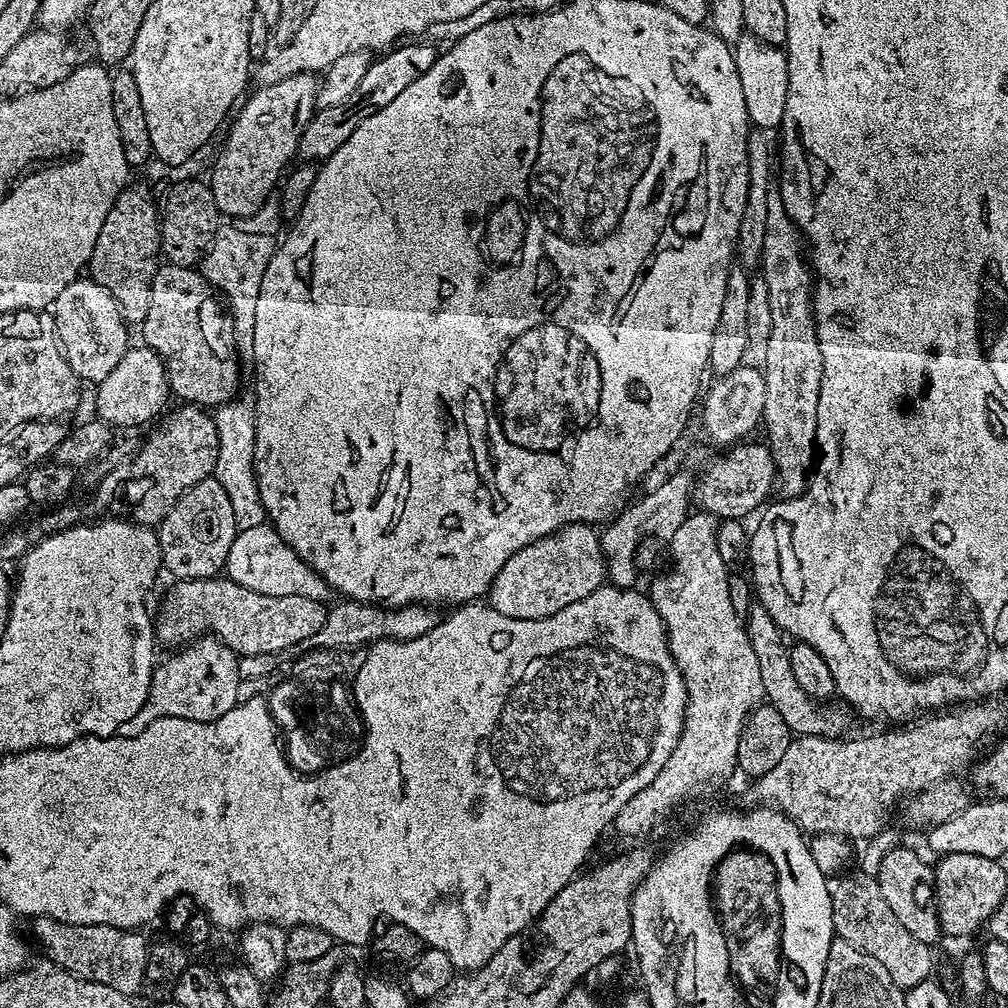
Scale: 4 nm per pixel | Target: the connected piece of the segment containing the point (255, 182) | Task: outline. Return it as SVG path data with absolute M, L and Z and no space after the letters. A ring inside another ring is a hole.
M299 72L282 78L282 82L257 87L257 92L239 105L240 113L238 108L236 121L224 140L224 149L212 164L210 179L214 202L225 217L252 215L273 195L282 180L280 168L287 169L293 163L292 156L294 160L300 147L302 130L306 130L310 118L318 110L317 87L318 80L313 73Z

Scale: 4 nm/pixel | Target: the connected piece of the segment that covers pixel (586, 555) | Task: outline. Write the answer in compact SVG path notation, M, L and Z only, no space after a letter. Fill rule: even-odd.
M567 524L514 553L498 570L486 600L497 613L537 620L558 614L558 610L594 594L605 580L606 557L600 545L600 532L591 524Z

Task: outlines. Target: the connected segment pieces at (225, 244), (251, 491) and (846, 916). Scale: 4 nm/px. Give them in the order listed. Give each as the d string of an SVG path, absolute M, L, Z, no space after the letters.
M228 226L216 231L212 244L204 254L202 275L226 301L227 311L236 327L236 351L241 357L252 354L254 342L254 310L258 310L258 290L262 290L262 274L276 252L277 241L266 234L244 234Z
M233 398L214 408L218 430L218 462L214 479L222 482L222 490L230 498L237 529L253 528L265 523L266 513L262 506L262 494L258 490L254 470L254 442L256 441L256 405L251 399Z
M845 871L834 875L828 882L830 906L832 907L832 927L839 939L858 946L866 954L878 958L890 978L898 987L905 990L918 986L918 982L929 979L932 973L932 951L929 945L918 942L898 918L894 918L894 910L882 898L882 890L878 886L875 875L864 872Z

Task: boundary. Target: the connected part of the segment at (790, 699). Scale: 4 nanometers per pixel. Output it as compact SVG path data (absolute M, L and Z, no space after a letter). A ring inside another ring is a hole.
M753 606L746 617L746 627L750 646L754 646L754 655L758 657L758 670L762 674L762 686L767 703L772 704L786 721L786 726L796 736L839 736L844 732L851 722L852 716L849 705L844 702L817 702L808 696L806 690L798 684L794 678L794 670L790 670L790 644L785 633L774 622L774 618L763 606Z

